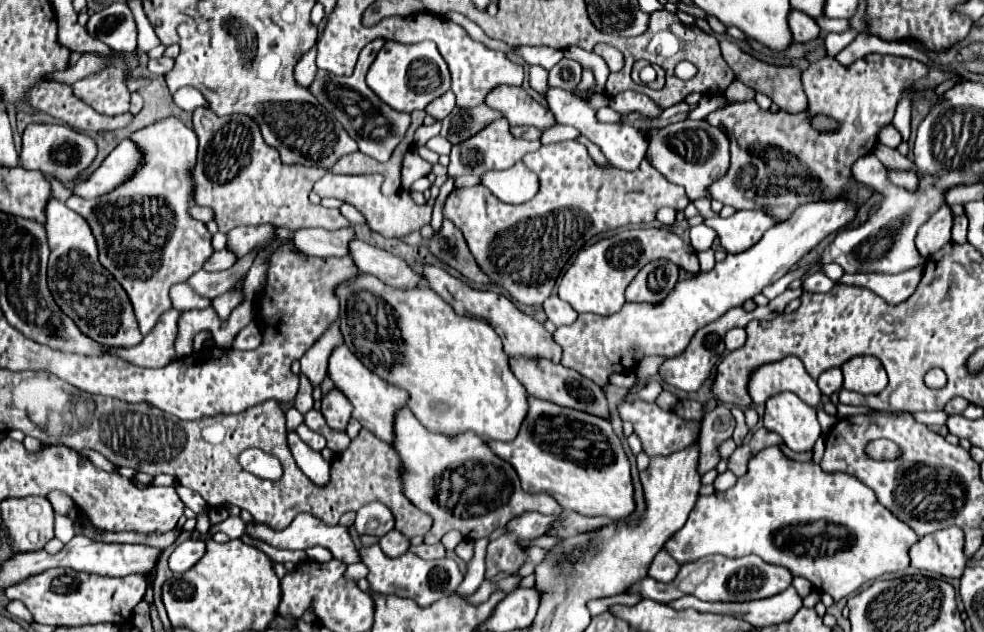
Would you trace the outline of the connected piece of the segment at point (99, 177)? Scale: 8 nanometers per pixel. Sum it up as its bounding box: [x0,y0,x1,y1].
[73,139,145,199]

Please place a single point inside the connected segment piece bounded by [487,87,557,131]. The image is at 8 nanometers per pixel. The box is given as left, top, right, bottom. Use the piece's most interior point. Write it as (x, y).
(519, 108)

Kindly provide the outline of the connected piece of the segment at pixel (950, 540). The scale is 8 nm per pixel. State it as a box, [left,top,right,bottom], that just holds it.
[909,527,967,577]

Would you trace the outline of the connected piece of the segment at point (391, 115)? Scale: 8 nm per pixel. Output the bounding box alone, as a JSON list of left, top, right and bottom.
[309,37,411,161]

